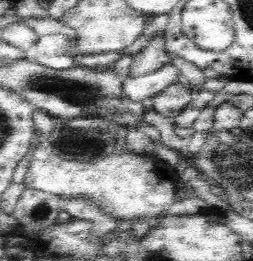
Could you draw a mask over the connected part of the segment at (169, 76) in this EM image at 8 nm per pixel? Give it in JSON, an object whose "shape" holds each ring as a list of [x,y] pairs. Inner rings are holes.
{"shape":[[[171,64],[151,74],[123,78],[121,94],[127,101],[143,103],[143,100],[147,100],[147,98],[151,100],[155,94],[159,94],[177,83],[184,83],[184,76],[174,64]]]}

